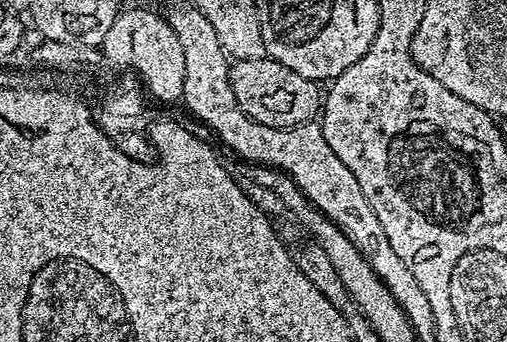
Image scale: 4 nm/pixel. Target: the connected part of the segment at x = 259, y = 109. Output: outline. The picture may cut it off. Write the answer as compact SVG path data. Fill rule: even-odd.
M267 56L234 61L230 67L230 82L232 95L236 95L236 103L240 103L242 110L256 123L273 129L291 129L313 122L324 104L319 82L304 79L304 75L296 75L292 67L284 67L284 63Z

